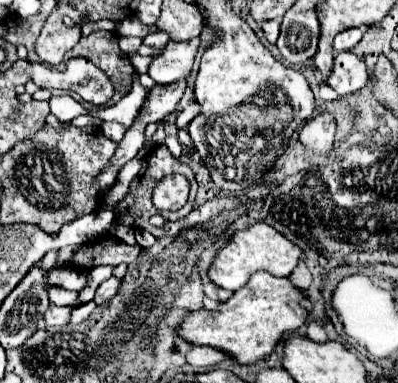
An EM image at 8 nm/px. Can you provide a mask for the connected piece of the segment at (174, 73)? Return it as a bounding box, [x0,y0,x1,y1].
[148,38,198,84]

